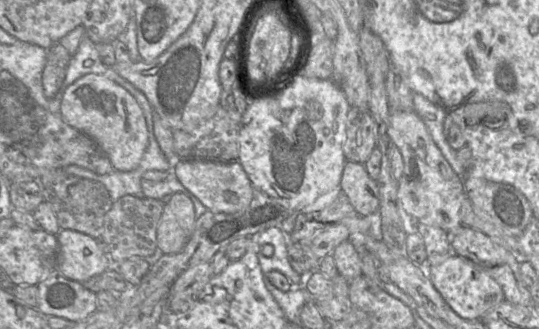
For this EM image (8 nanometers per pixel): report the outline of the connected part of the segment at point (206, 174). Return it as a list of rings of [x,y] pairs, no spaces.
[[[175,159],[172,175],[193,194],[208,211],[234,214],[244,212],[253,196],[253,185],[238,161],[219,162],[202,159]]]

